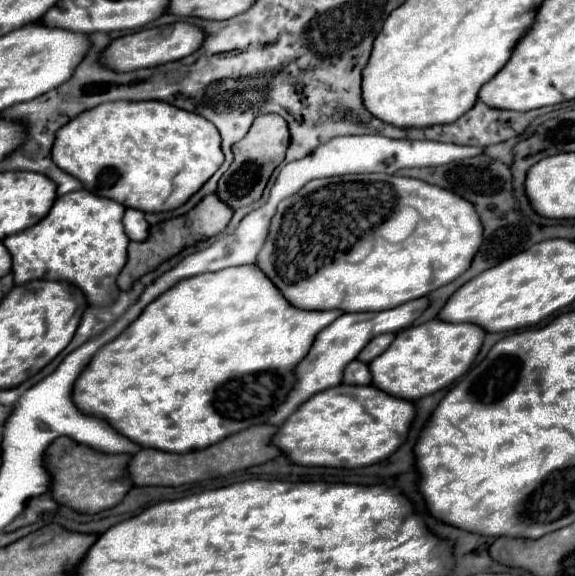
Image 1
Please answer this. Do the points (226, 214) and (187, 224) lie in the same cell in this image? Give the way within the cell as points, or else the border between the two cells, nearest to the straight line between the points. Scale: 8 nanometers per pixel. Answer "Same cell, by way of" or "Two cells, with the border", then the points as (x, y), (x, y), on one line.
Same cell, by way of (206, 219)

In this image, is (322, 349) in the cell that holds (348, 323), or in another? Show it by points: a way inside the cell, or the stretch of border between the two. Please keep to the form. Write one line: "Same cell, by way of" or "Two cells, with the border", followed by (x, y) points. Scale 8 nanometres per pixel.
Same cell, by way of (325, 342)

